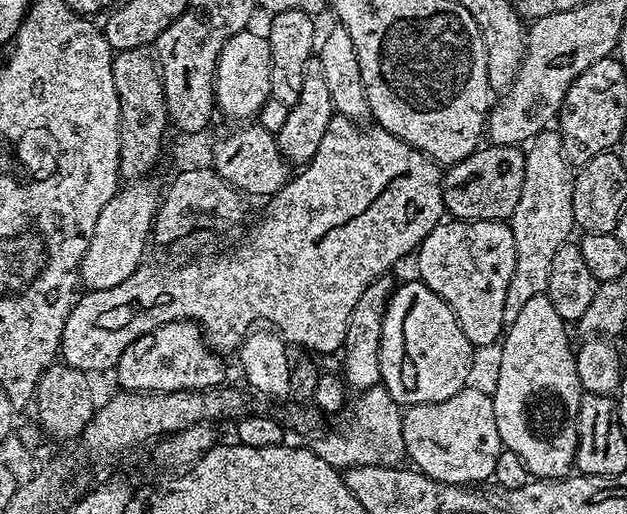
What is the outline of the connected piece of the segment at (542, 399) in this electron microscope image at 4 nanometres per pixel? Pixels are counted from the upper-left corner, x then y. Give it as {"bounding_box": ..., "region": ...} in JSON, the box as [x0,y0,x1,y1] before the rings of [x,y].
{"bounding_box":[490,294,582,479],"region":[[[547,294],[533,297],[522,309],[522,313],[518,313],[518,317],[514,317],[514,321],[507,324],[502,336],[504,348],[500,351],[500,368],[496,371],[496,388],[491,388],[490,391],[494,405],[494,421],[498,421],[498,437],[503,450],[518,453],[518,457],[522,457],[522,461],[526,465],[529,476],[537,479],[563,479],[573,470],[576,461],[576,414],[582,392],[578,381],[578,369],[576,368],[576,352],[573,344],[568,344],[568,335],[564,332],[564,327],[566,327],[566,320],[558,317],[554,305],[550,305]]]}

